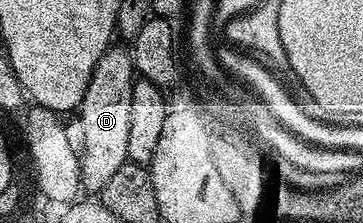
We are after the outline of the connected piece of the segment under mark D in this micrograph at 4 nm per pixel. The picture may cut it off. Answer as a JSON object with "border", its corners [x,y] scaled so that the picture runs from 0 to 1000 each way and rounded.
{"border":[[[325,193],[298,202],[256,300],[245,390],[212,493],[212,538],[234,601],[234,659],[218,691],[218,803],[242,870],[273,874],[300,821],[311,776],[353,726],[355,677],[355,475],[361,390],[377,359],[372,260],[364,224]]]}

